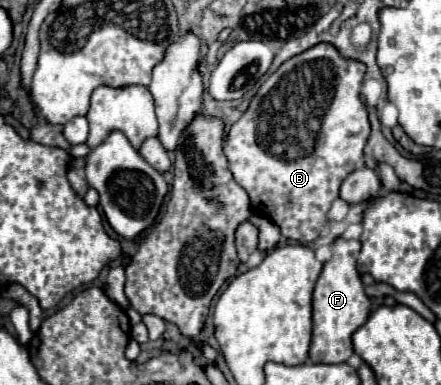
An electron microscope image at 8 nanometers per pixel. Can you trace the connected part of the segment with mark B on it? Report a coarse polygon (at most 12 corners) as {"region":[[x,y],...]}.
{"region":[[284,62],[224,154],[252,212],[312,242],[370,136],[366,66]]}

